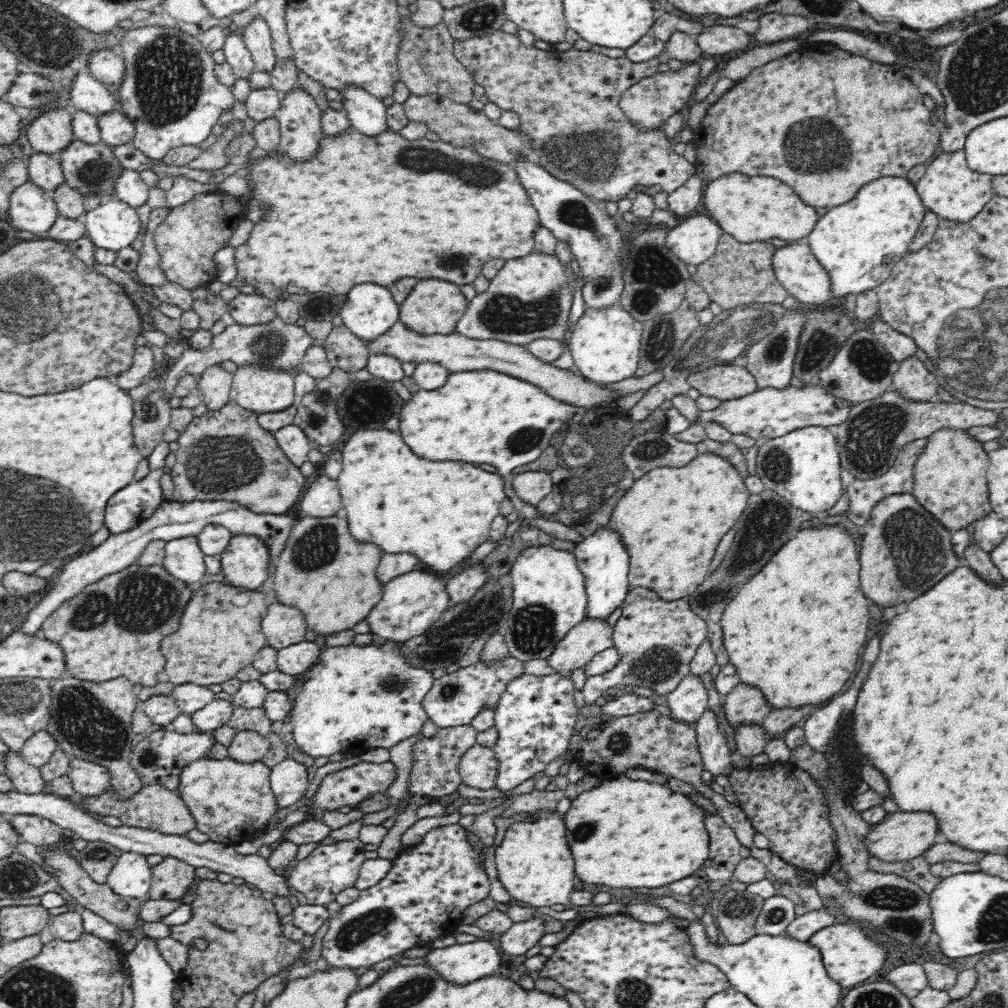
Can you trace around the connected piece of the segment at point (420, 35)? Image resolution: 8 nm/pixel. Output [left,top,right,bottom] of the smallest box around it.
[398,19,477,105]

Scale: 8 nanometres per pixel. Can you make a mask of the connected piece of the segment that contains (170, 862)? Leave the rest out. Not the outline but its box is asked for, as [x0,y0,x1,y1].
[148,856,196,900]

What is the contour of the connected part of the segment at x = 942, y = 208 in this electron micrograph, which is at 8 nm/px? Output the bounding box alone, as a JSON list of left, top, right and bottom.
[915,150,995,223]

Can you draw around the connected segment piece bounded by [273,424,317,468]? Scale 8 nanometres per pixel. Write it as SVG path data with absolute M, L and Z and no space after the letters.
M289 424L273 433L283 454L298 468L308 462L311 450L317 448L316 444L308 439L303 429Z

